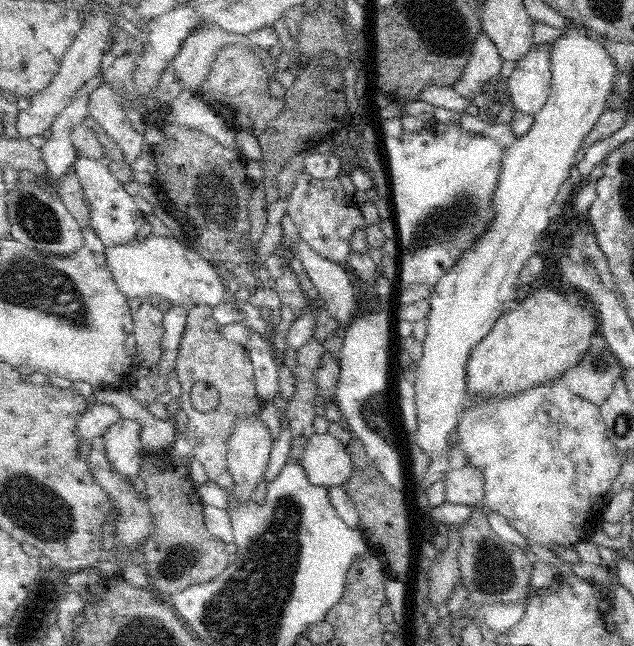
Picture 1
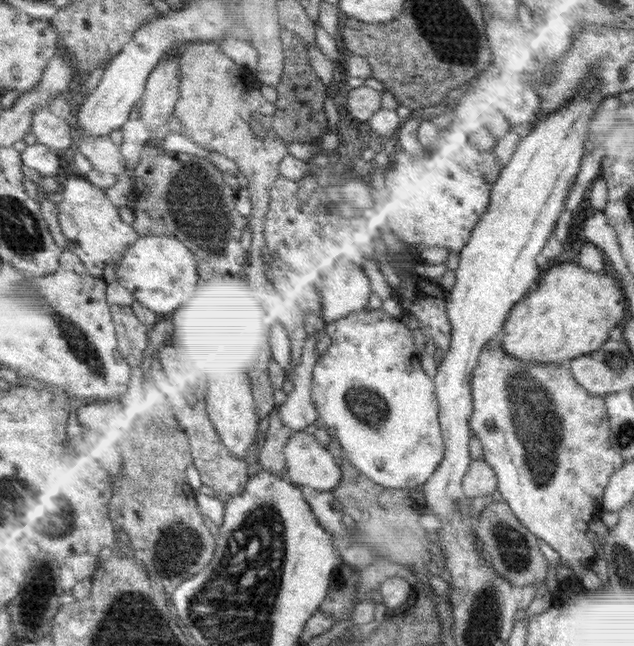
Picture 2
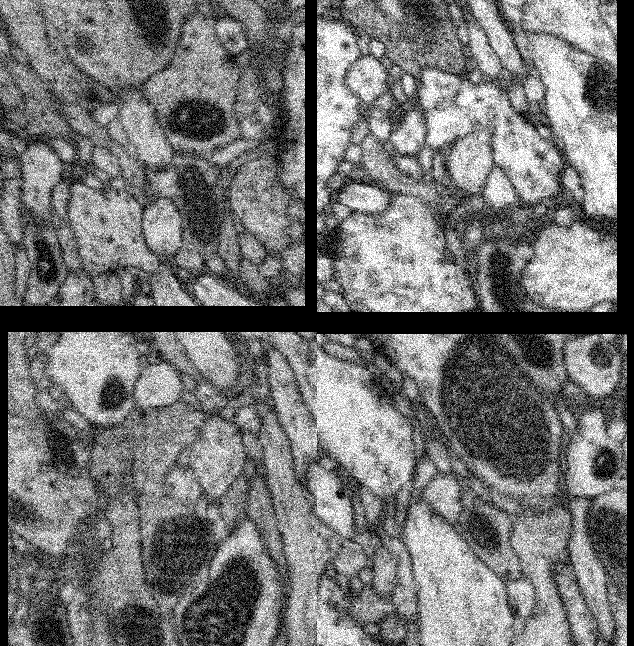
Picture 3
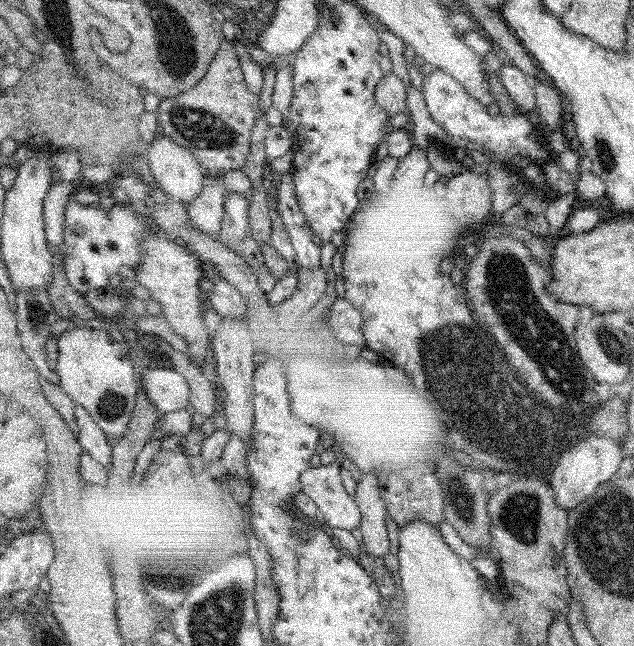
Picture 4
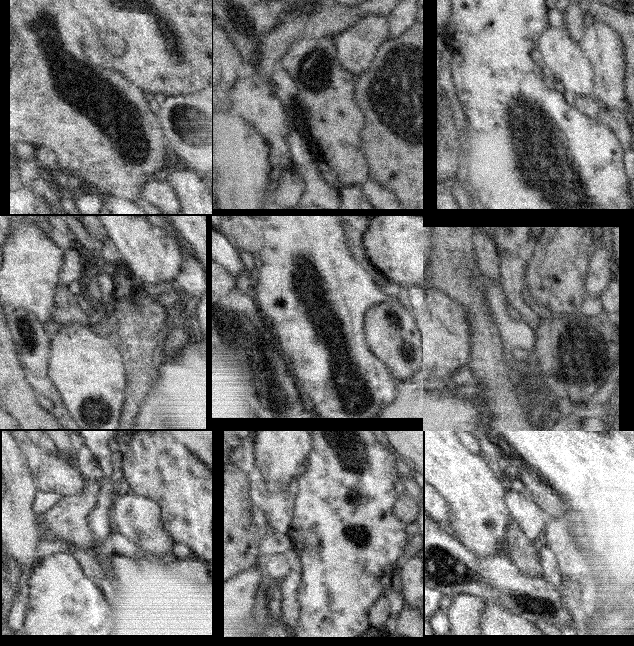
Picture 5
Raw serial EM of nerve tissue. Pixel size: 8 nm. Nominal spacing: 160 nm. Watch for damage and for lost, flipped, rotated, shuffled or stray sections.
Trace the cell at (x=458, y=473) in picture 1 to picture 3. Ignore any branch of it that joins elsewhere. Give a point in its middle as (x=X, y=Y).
(x=445, y=495)

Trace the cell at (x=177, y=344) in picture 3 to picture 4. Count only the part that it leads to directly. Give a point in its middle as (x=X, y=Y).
(x=204, y=399)

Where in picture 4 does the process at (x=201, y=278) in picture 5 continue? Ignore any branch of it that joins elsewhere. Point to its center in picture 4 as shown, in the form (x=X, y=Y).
(x=229, y=303)

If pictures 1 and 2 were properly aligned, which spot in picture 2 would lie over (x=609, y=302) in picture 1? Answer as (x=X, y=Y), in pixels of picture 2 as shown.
(x=623, y=295)

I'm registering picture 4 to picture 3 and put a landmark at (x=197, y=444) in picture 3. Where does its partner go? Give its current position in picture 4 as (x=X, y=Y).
(x=189, y=455)

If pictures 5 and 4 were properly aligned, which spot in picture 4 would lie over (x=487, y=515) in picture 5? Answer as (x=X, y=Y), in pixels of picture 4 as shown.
(x=484, y=100)

